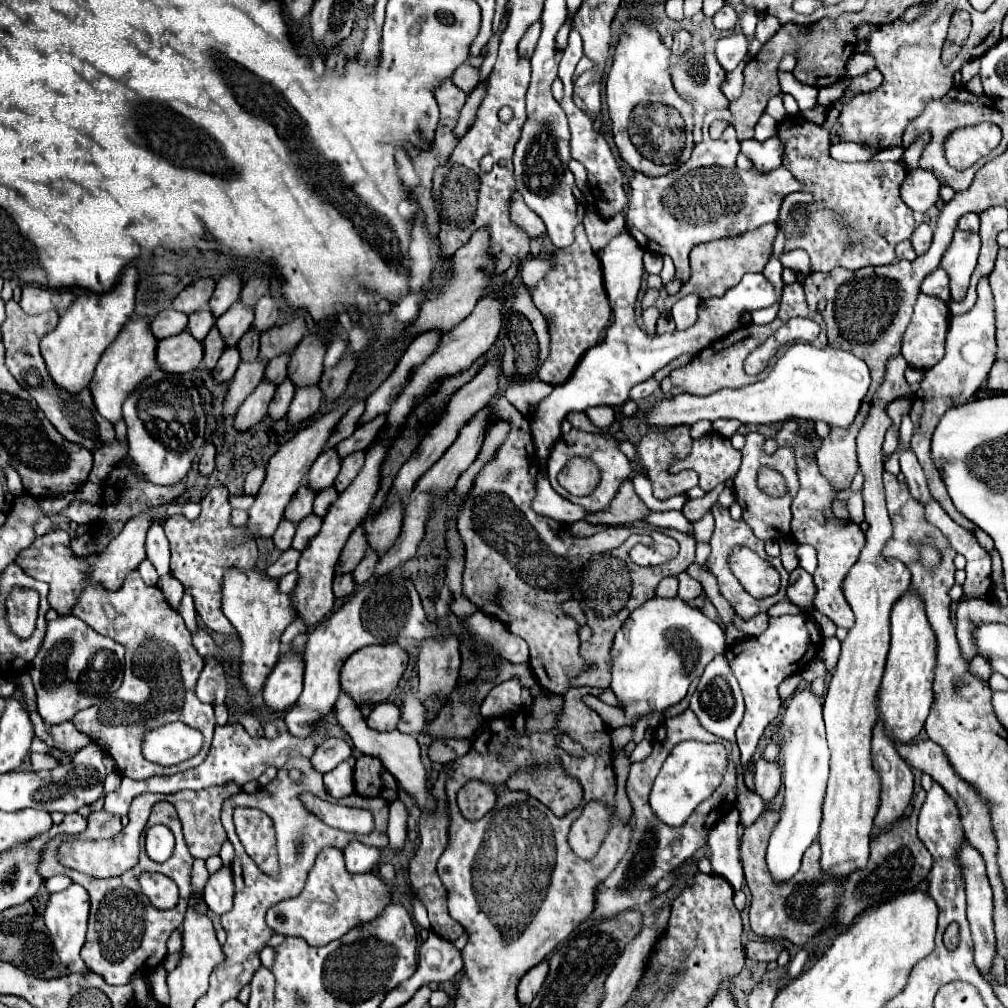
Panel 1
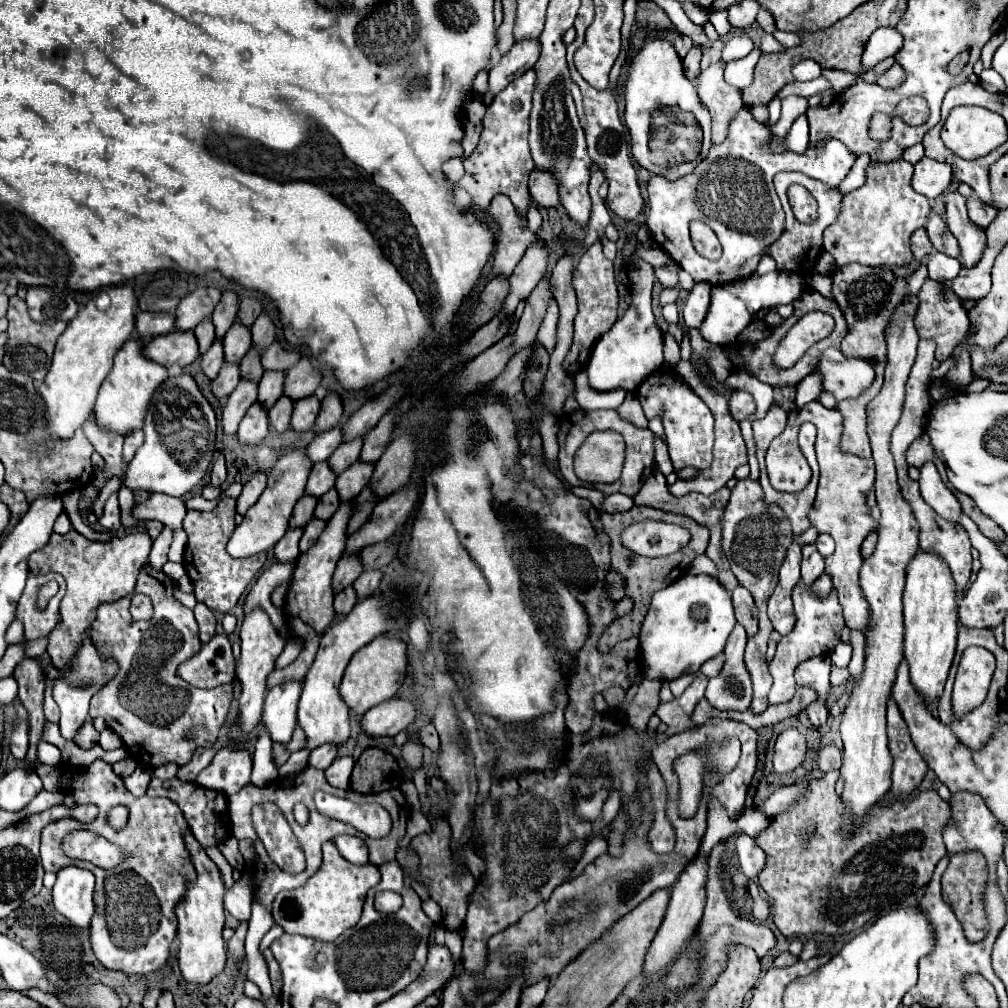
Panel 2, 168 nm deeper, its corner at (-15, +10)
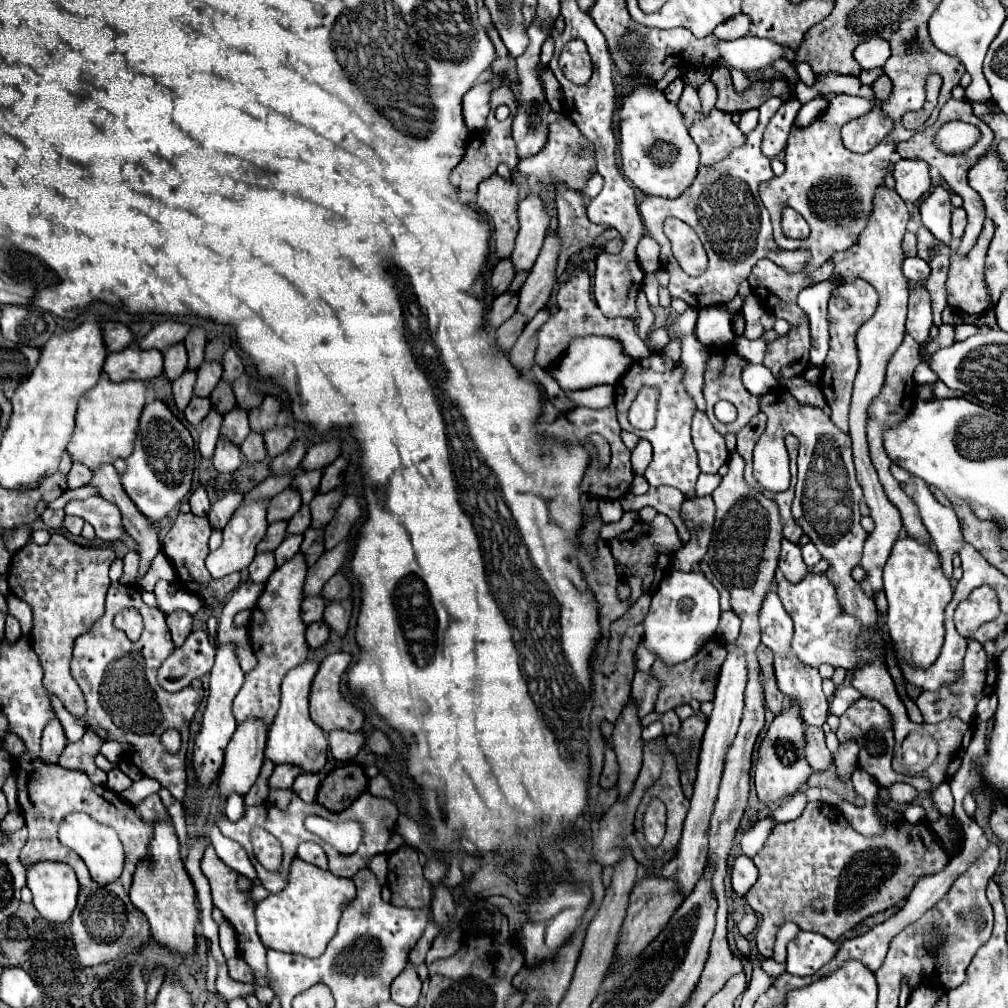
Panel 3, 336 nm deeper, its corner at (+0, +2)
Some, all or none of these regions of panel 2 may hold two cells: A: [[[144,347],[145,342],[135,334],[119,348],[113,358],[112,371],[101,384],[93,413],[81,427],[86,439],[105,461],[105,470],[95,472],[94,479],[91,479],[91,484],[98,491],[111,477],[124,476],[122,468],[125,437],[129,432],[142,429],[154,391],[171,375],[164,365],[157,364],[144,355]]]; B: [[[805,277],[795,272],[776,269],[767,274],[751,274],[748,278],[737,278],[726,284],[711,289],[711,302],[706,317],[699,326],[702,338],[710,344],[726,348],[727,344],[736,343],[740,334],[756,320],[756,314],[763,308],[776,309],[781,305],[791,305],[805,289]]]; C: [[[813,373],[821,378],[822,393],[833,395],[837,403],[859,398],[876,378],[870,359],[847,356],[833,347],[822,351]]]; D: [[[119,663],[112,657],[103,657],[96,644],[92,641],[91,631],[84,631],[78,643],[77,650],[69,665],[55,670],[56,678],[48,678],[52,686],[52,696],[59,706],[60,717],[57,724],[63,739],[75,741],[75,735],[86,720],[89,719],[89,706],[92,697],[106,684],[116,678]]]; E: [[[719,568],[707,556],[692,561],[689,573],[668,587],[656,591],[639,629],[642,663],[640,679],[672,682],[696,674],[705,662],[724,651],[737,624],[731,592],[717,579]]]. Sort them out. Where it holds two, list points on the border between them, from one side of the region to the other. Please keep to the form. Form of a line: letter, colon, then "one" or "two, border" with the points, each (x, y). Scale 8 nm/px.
A: two, border (93, 413), (95, 421), (100, 426), (125, 436)
B: one
C: one
D: one
E: two, border (689, 573), (705, 573), (716, 577)

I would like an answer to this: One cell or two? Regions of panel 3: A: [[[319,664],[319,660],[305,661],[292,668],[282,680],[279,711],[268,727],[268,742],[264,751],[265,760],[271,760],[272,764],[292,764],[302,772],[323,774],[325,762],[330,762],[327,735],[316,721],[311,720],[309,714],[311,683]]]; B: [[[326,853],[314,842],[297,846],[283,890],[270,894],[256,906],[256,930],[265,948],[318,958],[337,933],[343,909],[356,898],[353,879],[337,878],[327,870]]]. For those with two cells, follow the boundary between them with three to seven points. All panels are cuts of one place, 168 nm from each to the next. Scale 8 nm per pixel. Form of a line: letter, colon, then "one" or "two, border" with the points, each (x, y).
A: one
B: two, border (296, 857), (311, 863), (326, 869)

